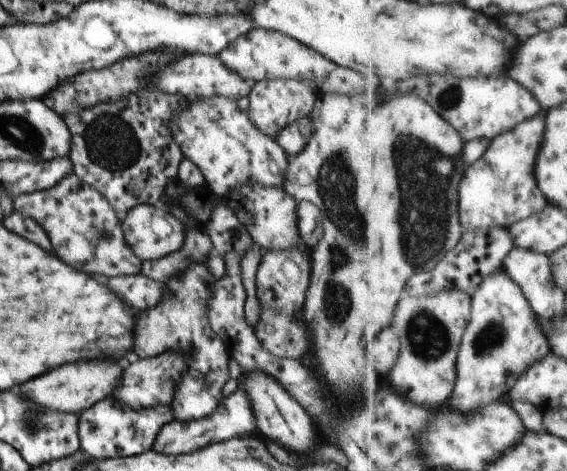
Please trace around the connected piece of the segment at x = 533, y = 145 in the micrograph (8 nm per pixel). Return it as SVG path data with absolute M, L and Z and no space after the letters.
M537 116L531 122L519 125L515 130L507 131L492 140L489 150L477 164L467 169L467 176L461 185L461 208L464 232L477 229L490 229L491 227L505 227L510 229L516 222L529 218L533 214L543 212L551 204L540 184L537 184L537 156L539 156L539 140L543 144L545 138L545 116Z

